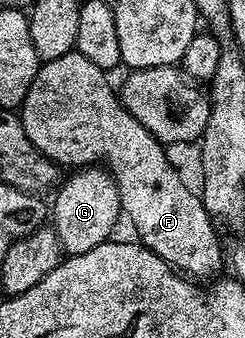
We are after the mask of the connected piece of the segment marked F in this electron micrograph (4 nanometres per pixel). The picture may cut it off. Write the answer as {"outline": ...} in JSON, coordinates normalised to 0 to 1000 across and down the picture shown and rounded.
{"outline":[[[302,151],[273,163],[241,163],[241,175],[208,175],[180,183],[155,201],[143,234],[127,246],[127,257],[110,269],[102,296],[86,302],[78,314],[78,343],[86,349],[86,373],[94,388],[110,388],[110,411],[127,411],[127,423],[143,423],[143,435],[176,456],[192,459],[192,470],[208,470],[233,491],[265,494],[265,488],[298,488],[290,494],[343,494],[343,491],[392,491],[400,482],[420,482],[424,497],[445,503],[478,536],[482,565],[494,574],[494,612],[506,639],[527,639],[527,654],[543,663],[543,678],[555,710],[571,722],[592,725],[616,743],[633,743],[633,754],[649,754],[669,766],[678,778],[702,784],[731,808],[767,814],[788,825],[869,825],[890,817],[886,808],[902,796],[902,713],[886,704],[886,678],[878,669],[873,645],[857,642],[853,627],[841,624],[837,607],[820,598],[816,580],[800,568],[784,571],[771,562],[771,547],[747,527],[722,515],[714,491],[690,479],[690,464],[673,456],[678,432],[661,420],[645,417],[633,396],[616,388],[600,388],[600,376],[584,376],[584,364],[567,364],[567,352],[551,352],[514,328],[506,311],[494,308],[490,284],[445,254],[433,207],[408,204],[371,186],[367,175],[355,175],[322,157]]]}

